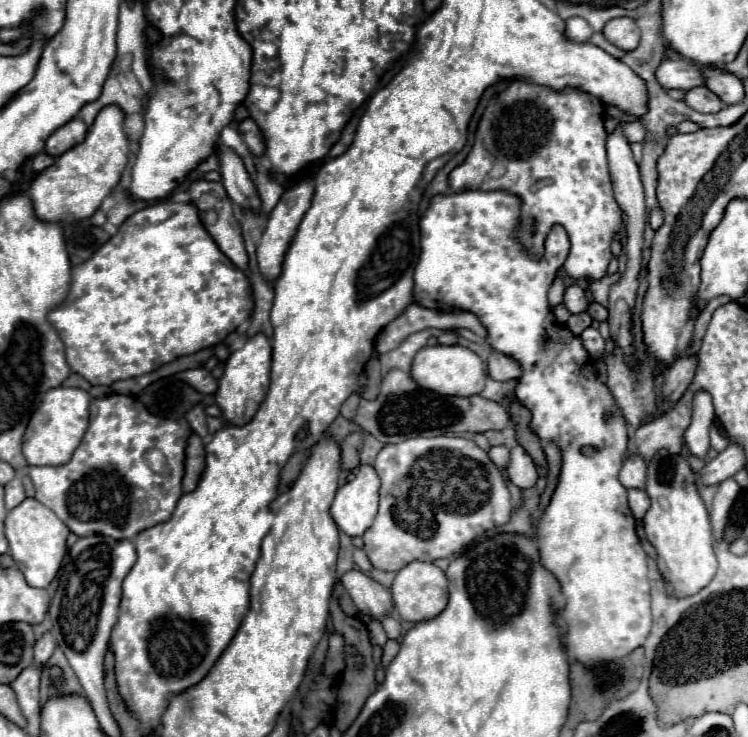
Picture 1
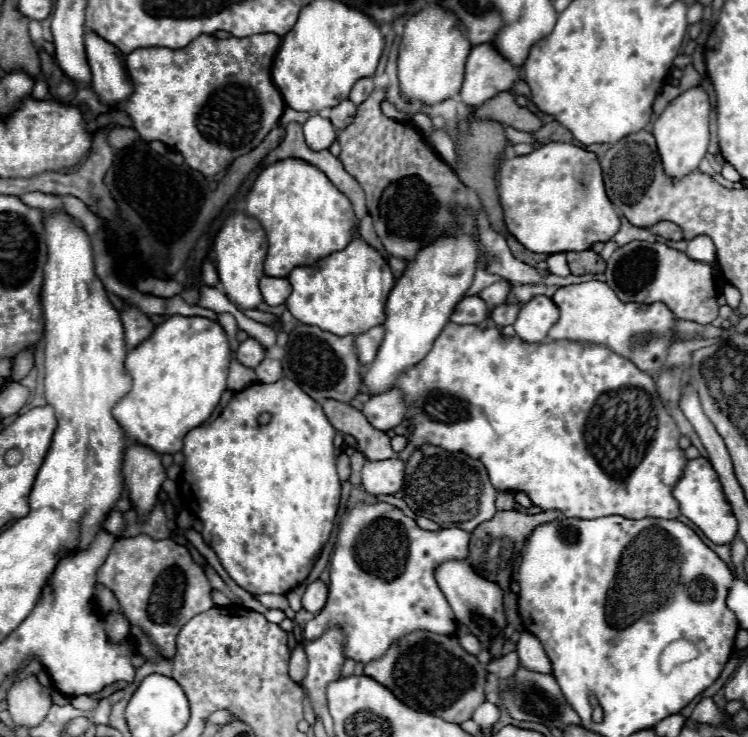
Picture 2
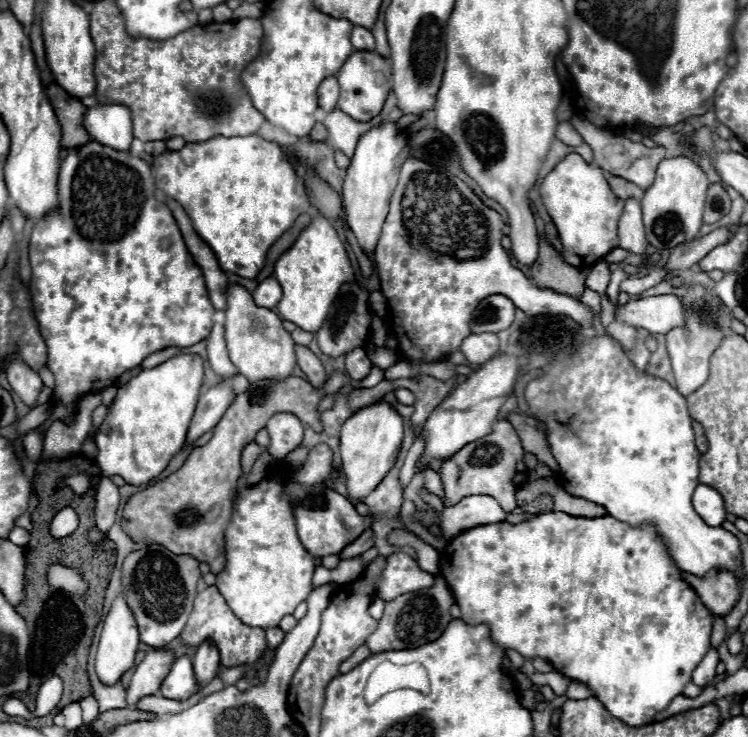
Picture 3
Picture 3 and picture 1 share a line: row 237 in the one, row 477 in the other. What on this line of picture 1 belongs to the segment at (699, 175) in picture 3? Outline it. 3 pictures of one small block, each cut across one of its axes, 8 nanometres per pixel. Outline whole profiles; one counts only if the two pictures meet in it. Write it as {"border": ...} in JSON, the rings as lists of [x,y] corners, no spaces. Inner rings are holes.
{"border":[[[660,450],[652,456],[648,464],[648,476],[646,476],[646,494],[650,496],[650,508],[644,516],[644,532],[648,542],[658,552],[658,570],[662,572],[668,592],[674,596],[690,596],[702,590],[716,574],[716,556],[712,552],[712,526],[708,518],[708,510],[704,506],[704,500],[696,486],[696,476],[688,464],[688,460],[682,454],[670,454],[668,450]]]}

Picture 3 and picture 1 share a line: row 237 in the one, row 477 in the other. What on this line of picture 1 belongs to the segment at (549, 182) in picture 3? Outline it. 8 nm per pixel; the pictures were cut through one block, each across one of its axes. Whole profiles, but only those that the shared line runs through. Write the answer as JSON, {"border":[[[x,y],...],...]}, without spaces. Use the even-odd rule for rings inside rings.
{"border":[[[464,190],[434,196],[420,218],[420,260],[414,270],[414,302],[438,312],[472,312],[488,332],[486,344],[510,356],[522,368],[522,376],[514,390],[516,400],[530,410],[532,432],[542,442],[556,444],[562,452],[558,486],[538,522],[540,560],[562,586],[566,604],[560,614],[560,626],[566,628],[564,646],[568,654],[594,666],[630,654],[646,642],[652,628],[646,552],[634,530],[636,522],[628,508],[626,488],[618,480],[618,472],[626,458],[628,432],[622,410],[612,390],[600,382],[594,360],[584,348],[582,338],[568,326],[558,324],[548,304],[548,290],[570,250],[568,234],[562,226],[552,228],[544,242],[544,256],[534,256],[516,240],[520,206],[520,198],[504,190]],[[606,412],[612,414],[608,420],[604,418]],[[584,446],[592,446],[596,452],[584,456]]]}

